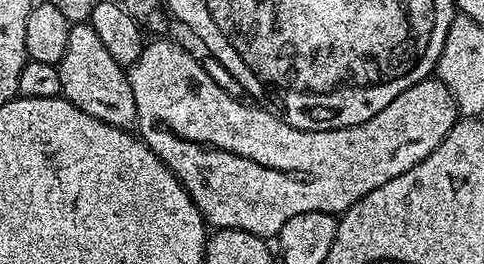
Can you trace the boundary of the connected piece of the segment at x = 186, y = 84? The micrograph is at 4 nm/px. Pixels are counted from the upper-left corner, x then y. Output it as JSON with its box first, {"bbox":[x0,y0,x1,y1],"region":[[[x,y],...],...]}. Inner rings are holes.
{"bbox":[127,39,459,239],"region":[[[165,39],[150,40],[153,42],[142,48],[139,59],[127,69],[131,92],[135,94],[135,129],[166,167],[180,177],[181,186],[191,195],[195,207],[218,230],[242,229],[273,239],[291,215],[303,215],[307,211],[340,215],[363,199],[363,195],[375,191],[375,187],[383,187],[395,175],[403,175],[403,171],[411,171],[415,163],[427,159],[459,119],[451,91],[439,80],[426,79],[407,87],[403,95],[395,95],[379,115],[371,115],[371,119],[355,127],[303,131],[283,123],[283,119],[256,104],[244,105],[244,100],[227,95],[203,71],[196,56],[193,58],[173,41],[161,40]]]}

